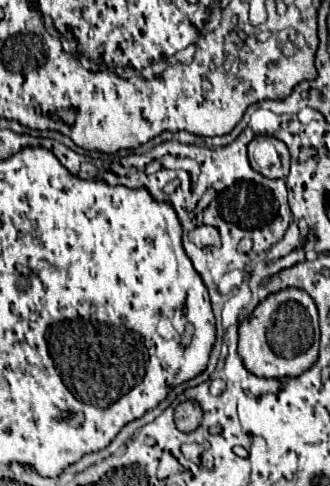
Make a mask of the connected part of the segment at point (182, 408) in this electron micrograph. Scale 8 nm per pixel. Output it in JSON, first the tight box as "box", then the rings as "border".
{"box":[174,401,202,433],"border":[[[184,401],[184,403],[180,403],[176,407],[174,419],[176,419],[176,427],[182,433],[190,433],[190,431],[194,431],[200,425],[200,421],[202,421],[202,409],[194,401]]]}

